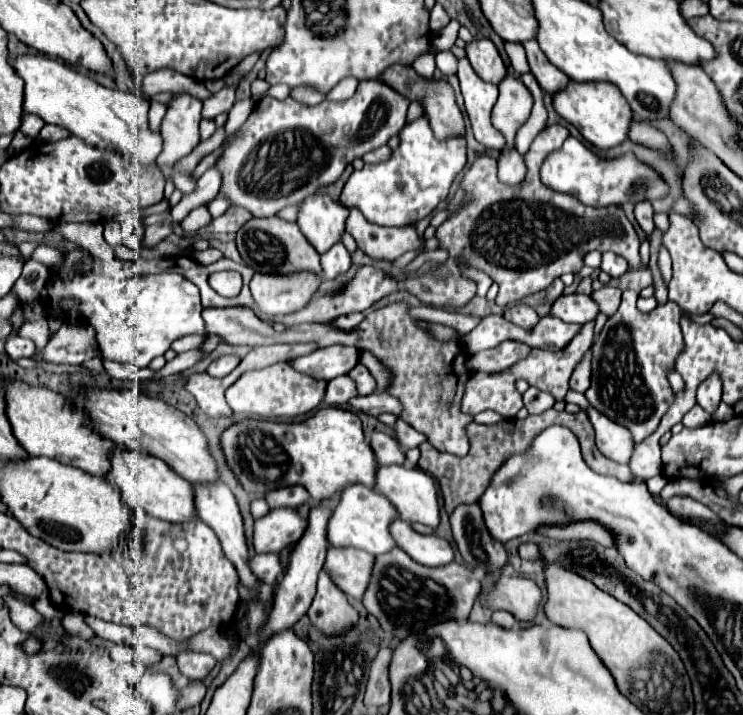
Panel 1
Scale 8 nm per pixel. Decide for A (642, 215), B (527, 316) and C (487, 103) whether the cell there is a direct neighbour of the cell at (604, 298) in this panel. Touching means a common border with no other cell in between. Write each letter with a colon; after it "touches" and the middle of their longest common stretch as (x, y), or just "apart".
A: apart
B: apart
C: apart

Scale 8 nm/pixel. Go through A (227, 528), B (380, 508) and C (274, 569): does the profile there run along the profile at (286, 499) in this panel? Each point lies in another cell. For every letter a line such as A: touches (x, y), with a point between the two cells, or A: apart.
A: apart
B: apart
C: apart

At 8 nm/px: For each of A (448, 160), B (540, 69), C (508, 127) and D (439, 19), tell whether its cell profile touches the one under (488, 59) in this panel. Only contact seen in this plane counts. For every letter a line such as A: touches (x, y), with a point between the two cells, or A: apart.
A: apart
B: apart
C: touches (502, 79)
D: apart

